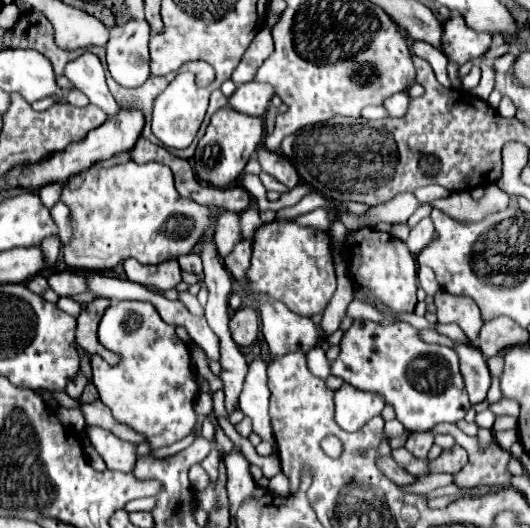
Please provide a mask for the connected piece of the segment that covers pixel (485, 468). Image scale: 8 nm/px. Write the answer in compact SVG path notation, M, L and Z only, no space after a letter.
M468 437L472 441L472 459L454 475L454 481L458 487L468 489L476 485L502 485L510 487L510 471L508 471L508 461L512 455L500 445L492 443L484 453L478 451L478 441L476 437Z

